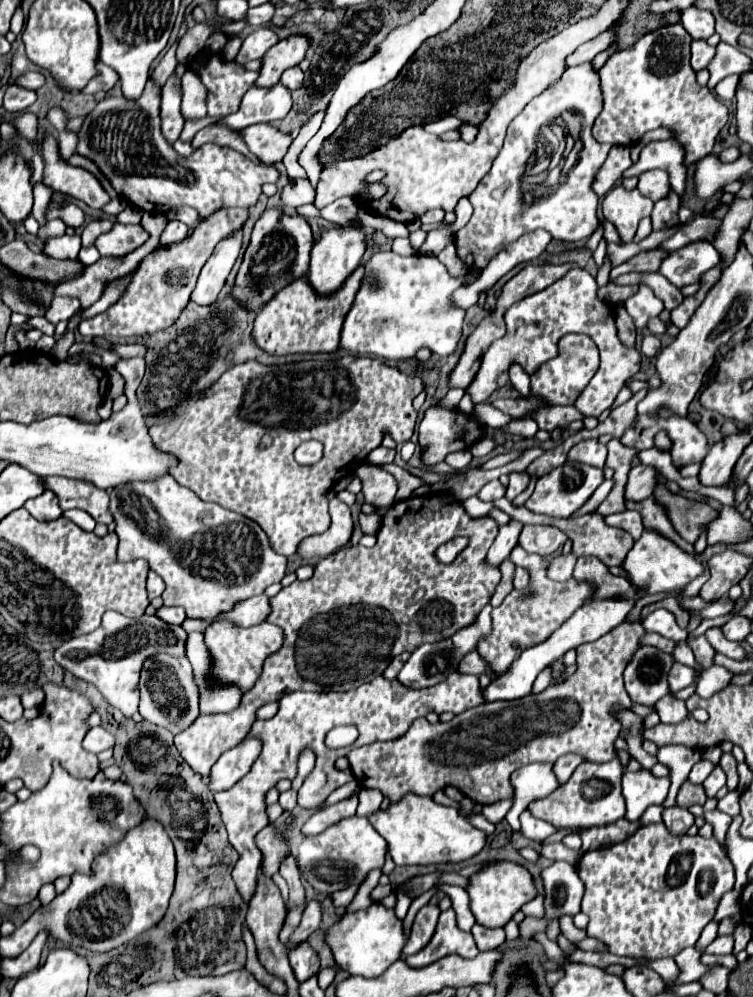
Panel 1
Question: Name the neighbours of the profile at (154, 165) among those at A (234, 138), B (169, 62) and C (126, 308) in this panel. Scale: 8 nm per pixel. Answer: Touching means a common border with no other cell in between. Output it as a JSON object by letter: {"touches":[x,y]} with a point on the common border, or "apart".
{"A":{"touches":[221,145]},"B":{"touches":[155,81]},"C":{"touches":[226,207]}}

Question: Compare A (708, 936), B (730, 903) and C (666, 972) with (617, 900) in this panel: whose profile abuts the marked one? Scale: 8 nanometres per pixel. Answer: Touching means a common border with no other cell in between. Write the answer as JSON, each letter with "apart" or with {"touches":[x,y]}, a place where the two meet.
{"A":{"touches":[701,931]},"B":{"touches":[719,901]},"C":{"touches":[659,958]}}

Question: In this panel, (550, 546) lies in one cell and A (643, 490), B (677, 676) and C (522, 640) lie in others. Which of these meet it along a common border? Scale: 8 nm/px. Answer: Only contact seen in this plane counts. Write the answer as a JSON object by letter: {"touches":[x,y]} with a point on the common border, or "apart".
{"A":"apart","B":"apart","C":{"touches":[529,551]}}

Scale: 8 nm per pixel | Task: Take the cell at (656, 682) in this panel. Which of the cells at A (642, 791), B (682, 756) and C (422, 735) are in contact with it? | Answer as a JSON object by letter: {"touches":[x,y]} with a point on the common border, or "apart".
{"A":"apart","B":"apart","C":{"touches":[623,677]}}

